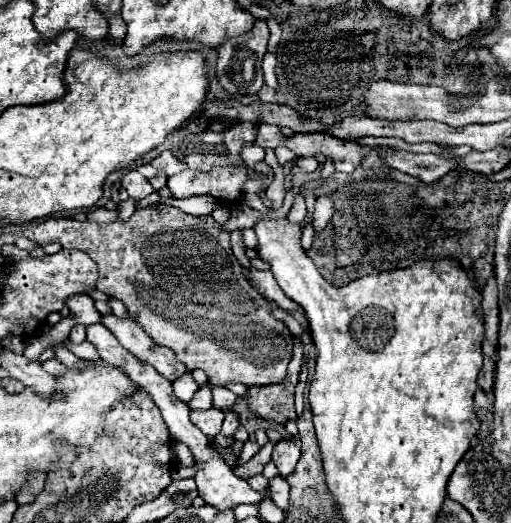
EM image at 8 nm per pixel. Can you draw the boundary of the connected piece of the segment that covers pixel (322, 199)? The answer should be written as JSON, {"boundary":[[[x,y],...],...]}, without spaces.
{"boundary":[[[320,195],[314,205],[314,231],[322,231],[334,215],[334,203],[328,195]]]}

